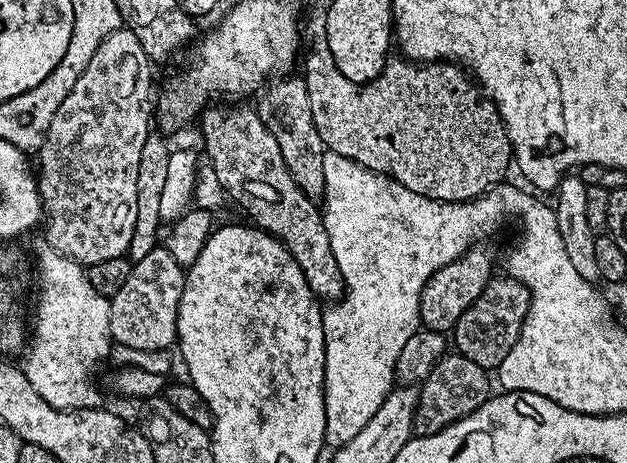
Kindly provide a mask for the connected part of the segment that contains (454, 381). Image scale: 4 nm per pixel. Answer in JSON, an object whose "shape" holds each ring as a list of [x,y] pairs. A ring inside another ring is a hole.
{"shape":[[[446,353],[418,387],[418,405],[414,413],[413,436],[429,435],[446,429],[454,421],[474,413],[487,399],[489,372],[482,365],[459,353]]]}

